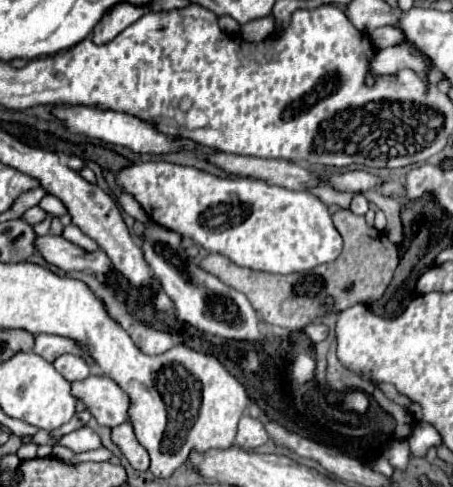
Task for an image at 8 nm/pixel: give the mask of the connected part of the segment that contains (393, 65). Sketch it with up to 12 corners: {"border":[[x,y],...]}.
{"border":[[410,40],[376,50],[366,84],[404,68],[428,84],[432,60]]}

